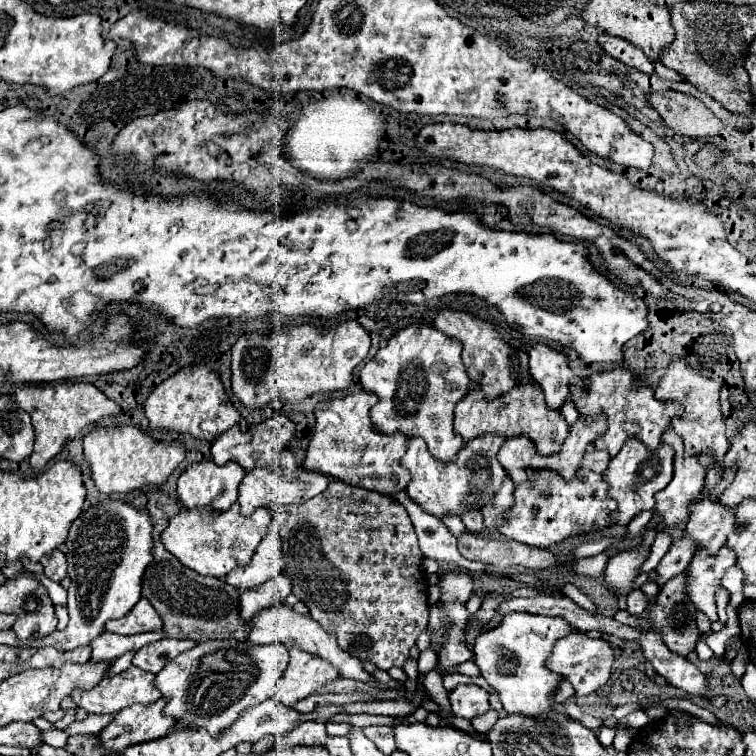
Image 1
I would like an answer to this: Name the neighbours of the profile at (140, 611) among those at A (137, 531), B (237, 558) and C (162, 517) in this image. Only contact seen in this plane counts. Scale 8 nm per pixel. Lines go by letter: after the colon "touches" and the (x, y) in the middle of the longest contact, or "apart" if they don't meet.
A: touches (123, 616)
B: apart
C: touches (154, 609)

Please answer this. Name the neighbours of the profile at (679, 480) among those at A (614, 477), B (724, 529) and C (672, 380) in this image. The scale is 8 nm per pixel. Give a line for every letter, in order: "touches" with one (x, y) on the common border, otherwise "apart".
A: touches (672, 473)
B: touches (689, 506)
C: touches (682, 443)

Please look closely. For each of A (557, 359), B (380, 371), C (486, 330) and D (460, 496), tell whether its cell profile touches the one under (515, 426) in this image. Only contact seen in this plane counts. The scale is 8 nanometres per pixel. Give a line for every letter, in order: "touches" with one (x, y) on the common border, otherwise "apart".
A: touches (543, 396)
B: touches (453, 418)
C: touches (501, 394)
D: touches (486, 435)

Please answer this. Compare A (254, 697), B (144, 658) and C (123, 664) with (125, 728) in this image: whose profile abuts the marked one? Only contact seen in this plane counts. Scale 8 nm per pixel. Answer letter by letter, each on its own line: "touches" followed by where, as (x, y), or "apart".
A: touches (165, 714)
B: apart
C: apart

